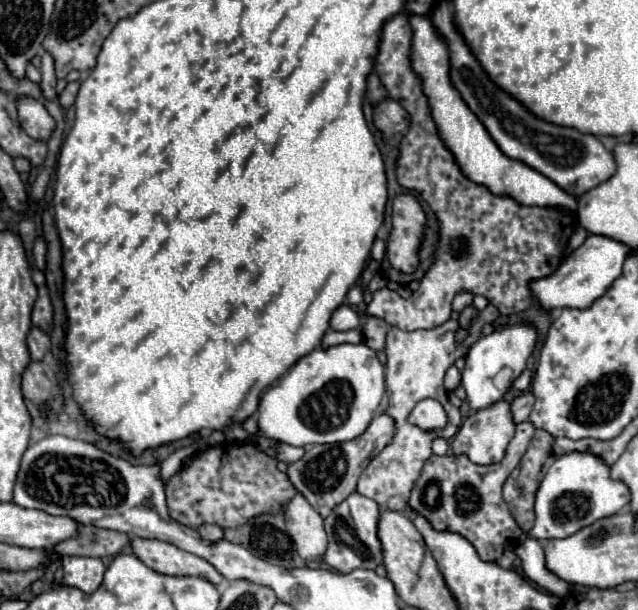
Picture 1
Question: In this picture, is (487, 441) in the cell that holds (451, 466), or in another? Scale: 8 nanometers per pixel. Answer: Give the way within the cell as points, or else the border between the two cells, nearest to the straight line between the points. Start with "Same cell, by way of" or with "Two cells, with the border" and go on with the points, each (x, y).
Two cells, with the border (450, 454), (454, 454), (456, 457), (465, 455), (476, 465), (500, 463), (506, 454), (510, 441), (514, 438), (516, 425)

